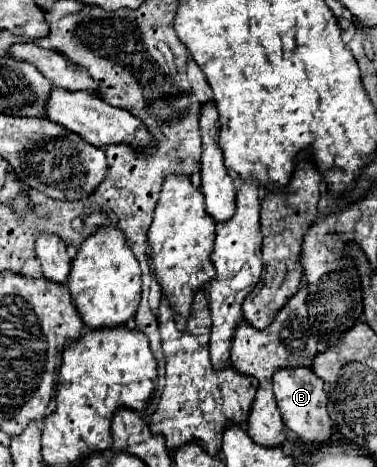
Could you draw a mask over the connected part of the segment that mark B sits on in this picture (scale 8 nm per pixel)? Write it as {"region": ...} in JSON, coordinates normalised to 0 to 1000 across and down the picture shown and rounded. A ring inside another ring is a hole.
{"region":[[[761,788],[735,792],[724,805],[724,839],[735,869],[751,891],[751,908],[782,925],[804,946],[851,951],[878,934],[878,895],[867,882],[867,844],[857,835],[857,814],[825,788]]]}

